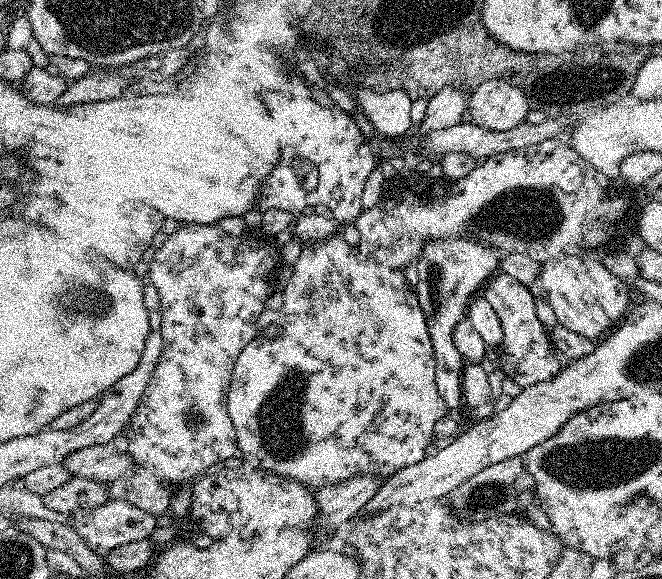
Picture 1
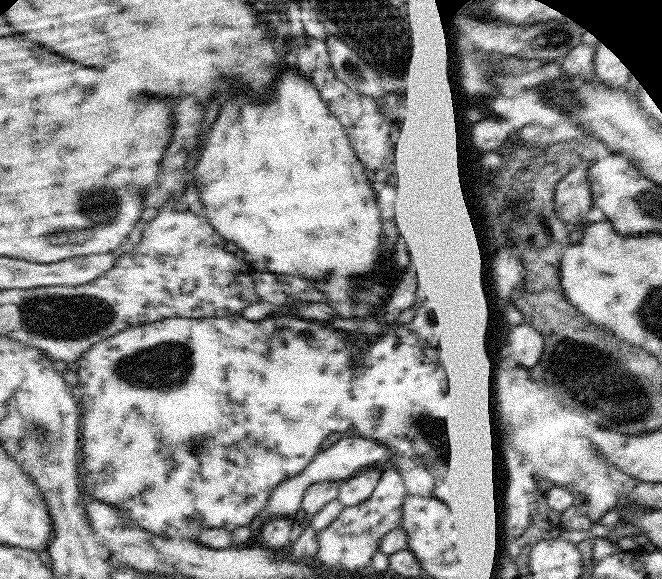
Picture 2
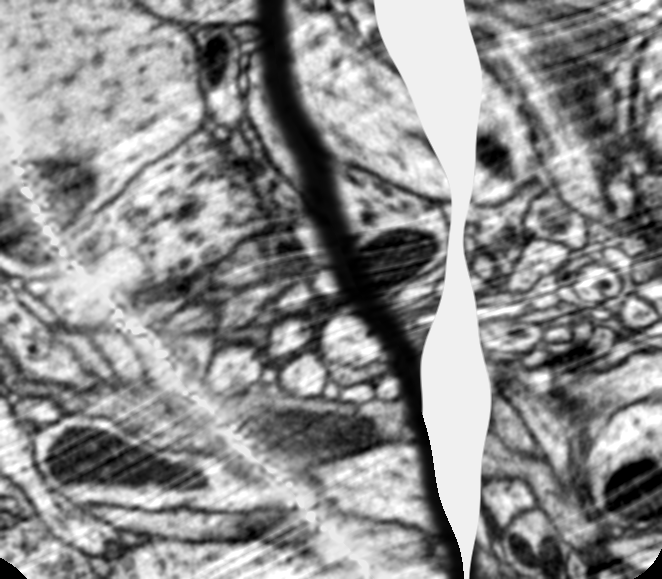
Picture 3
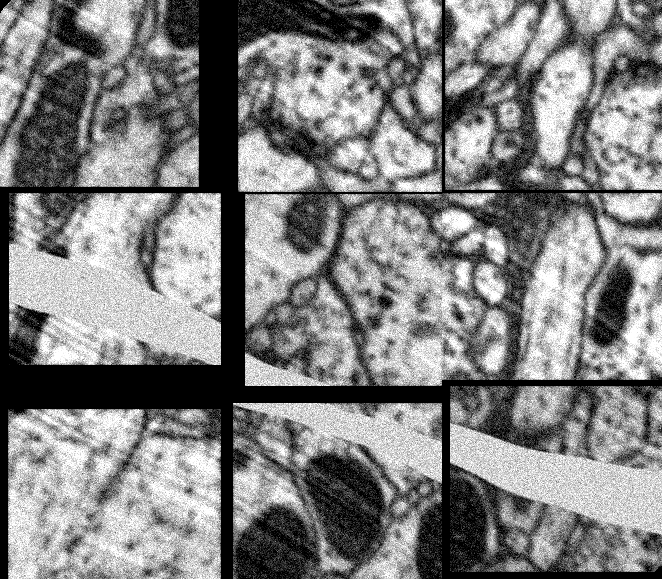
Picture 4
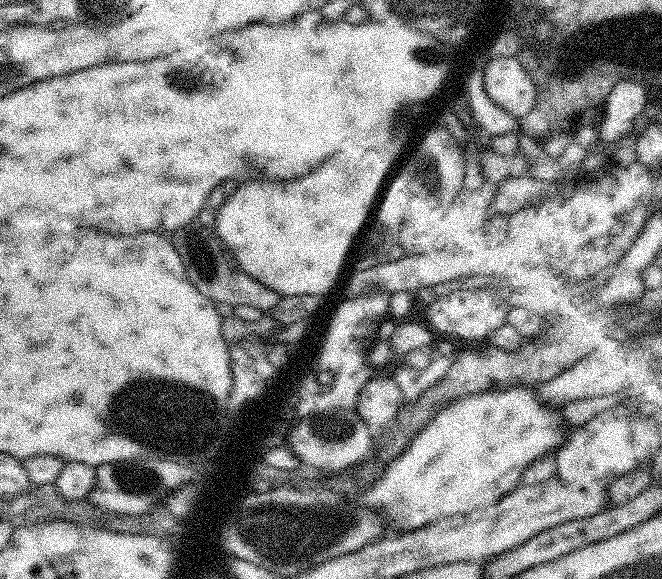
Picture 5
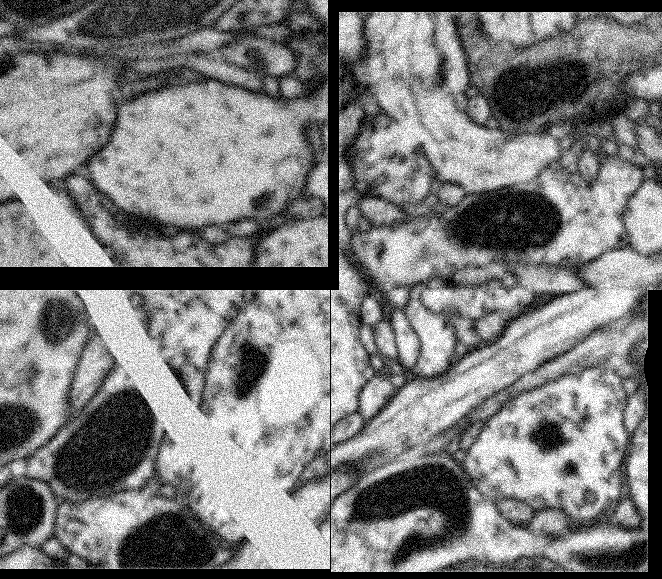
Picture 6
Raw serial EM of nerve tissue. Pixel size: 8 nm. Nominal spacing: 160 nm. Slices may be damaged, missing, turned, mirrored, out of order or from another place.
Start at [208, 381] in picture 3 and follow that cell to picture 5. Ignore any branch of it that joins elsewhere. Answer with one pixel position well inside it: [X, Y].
[378, 402]

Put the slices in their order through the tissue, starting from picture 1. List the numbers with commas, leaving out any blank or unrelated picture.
1, 2, 6, 4, 5, 3

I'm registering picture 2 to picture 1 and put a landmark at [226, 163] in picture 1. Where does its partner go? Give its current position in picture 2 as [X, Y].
[287, 198]

